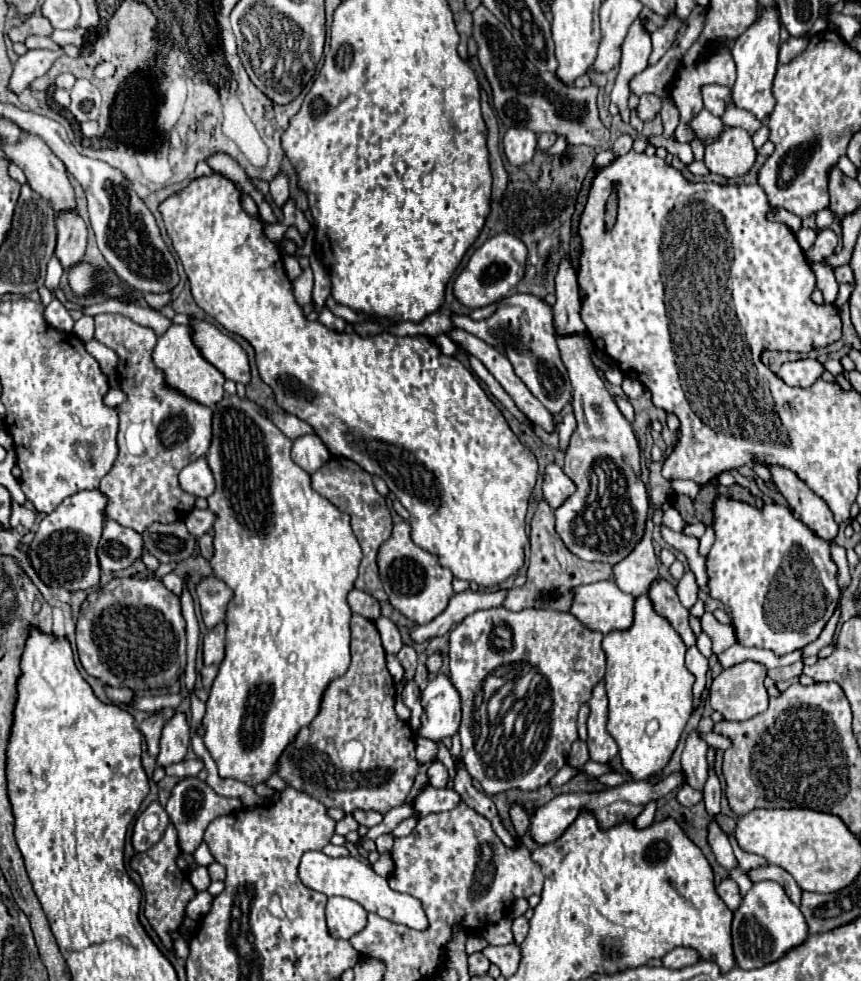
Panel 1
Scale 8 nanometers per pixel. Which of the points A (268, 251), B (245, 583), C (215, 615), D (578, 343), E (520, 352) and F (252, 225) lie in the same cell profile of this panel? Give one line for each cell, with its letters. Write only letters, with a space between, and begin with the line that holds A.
A F
B
C
D
E

